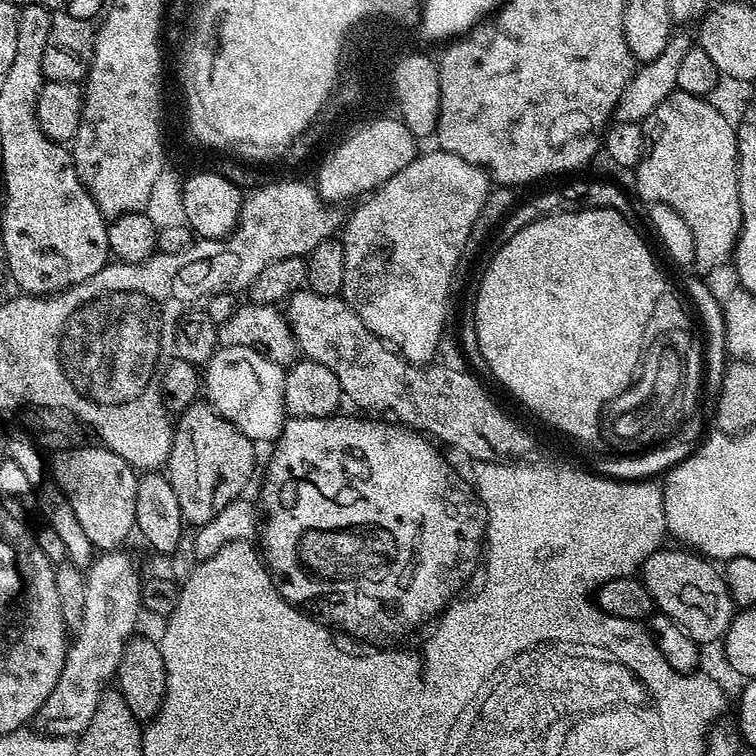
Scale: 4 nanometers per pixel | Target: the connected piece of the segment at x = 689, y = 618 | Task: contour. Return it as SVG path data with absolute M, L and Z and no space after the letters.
M668 547L657 548L656 552L650 554L650 558L646 558L646 562L642 565L644 585L646 590L650 590L657 609L674 622L678 622L678 626L682 626L682 630L686 630L686 634L690 634L690 638L694 638L696 643L701 646L712 644L715 640L716 643L723 641L734 615L732 596L724 581L723 571L711 559L705 558L695 551L685 550L683 547L680 547L681 549Z

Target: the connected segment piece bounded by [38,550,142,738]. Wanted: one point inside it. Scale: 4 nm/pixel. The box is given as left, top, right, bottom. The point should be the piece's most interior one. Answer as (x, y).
(113, 583)

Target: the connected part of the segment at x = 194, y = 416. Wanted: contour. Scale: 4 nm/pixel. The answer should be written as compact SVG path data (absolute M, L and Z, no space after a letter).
M197 400L186 408L184 412L179 413L177 420L175 421L174 427L172 429L172 445L170 446L170 454L168 455L168 463L166 465L166 475L170 482L170 485L174 488L175 497L178 498L178 503L181 506L181 514L184 517L185 525L192 526L201 526L204 525L216 514L221 513L230 502L234 502L235 499L243 497L246 490L244 487L248 484L248 479L252 476L252 471L256 468L256 449L257 445L247 437L246 434L238 428L238 426L230 423L225 417L219 415L216 412L216 409L206 400Z

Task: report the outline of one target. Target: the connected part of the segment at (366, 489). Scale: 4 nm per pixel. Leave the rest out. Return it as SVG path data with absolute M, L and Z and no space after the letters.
M344 415L326 418L294 416L284 421L284 429L274 441L276 449L273 450L272 461L264 472L264 485L260 488L260 500L258 499L258 508L262 513L262 527L258 536L259 539L264 539L265 548L262 559L282 598L307 612L309 616L323 618L329 625L337 624L342 631L349 632L360 640L396 640L399 636L414 631L416 624L426 623L431 616L439 617L442 610L457 599L461 593L460 587L471 578L475 566L477 568L481 563L482 545L486 540L486 513L479 503L474 502L473 489L464 488L463 478L444 461L443 454L439 452L441 449L427 435L405 428L399 422L387 424L384 421L387 419L384 418Z

